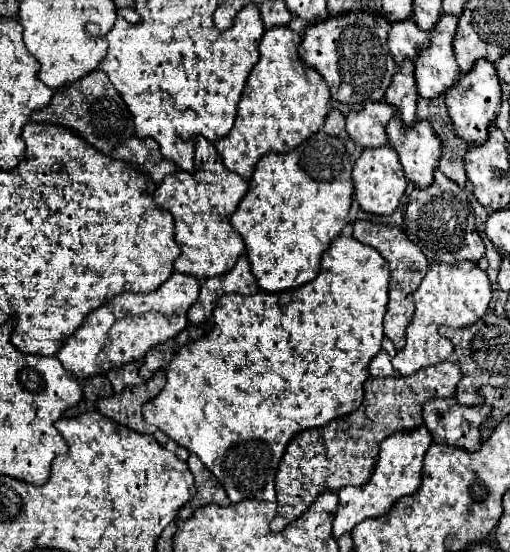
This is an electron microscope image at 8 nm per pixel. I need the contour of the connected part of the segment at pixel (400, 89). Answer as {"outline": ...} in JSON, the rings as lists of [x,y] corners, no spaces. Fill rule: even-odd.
{"outline":[[[410,58],[398,68],[398,72],[394,74],[384,100],[388,104],[394,104],[404,120],[406,126],[410,126],[414,122],[416,116],[416,100],[418,100],[418,92],[416,92],[416,82],[414,82],[414,62],[410,62]]]}

